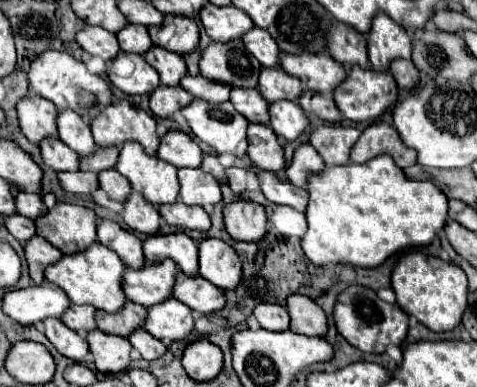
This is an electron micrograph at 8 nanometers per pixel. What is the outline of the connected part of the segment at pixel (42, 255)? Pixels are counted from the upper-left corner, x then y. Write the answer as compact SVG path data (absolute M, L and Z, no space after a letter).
M34 235L32 239L26 241L24 253L26 253L30 277L36 285L40 285L44 281L44 269L62 257L62 253L54 245L50 245L46 239L42 239L38 235Z

